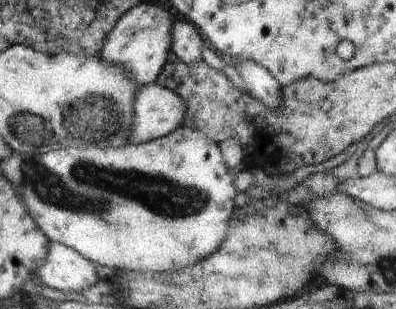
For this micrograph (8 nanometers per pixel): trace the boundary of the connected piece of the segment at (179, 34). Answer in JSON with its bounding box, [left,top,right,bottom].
[171,19,204,64]

